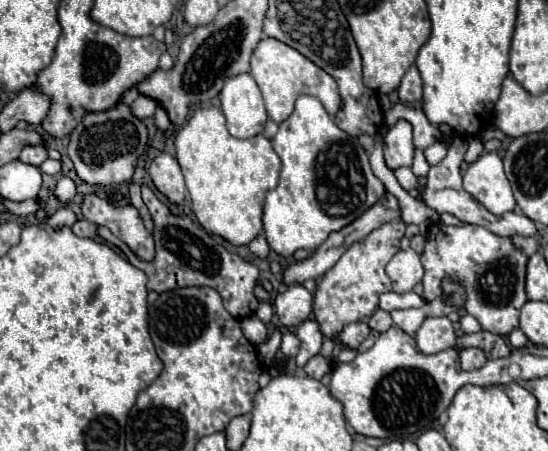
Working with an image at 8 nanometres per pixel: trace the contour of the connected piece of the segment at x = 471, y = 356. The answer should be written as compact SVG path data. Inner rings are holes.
M464 348L460 350L460 364L464 370L476 370L486 364L486 354L482 348Z

